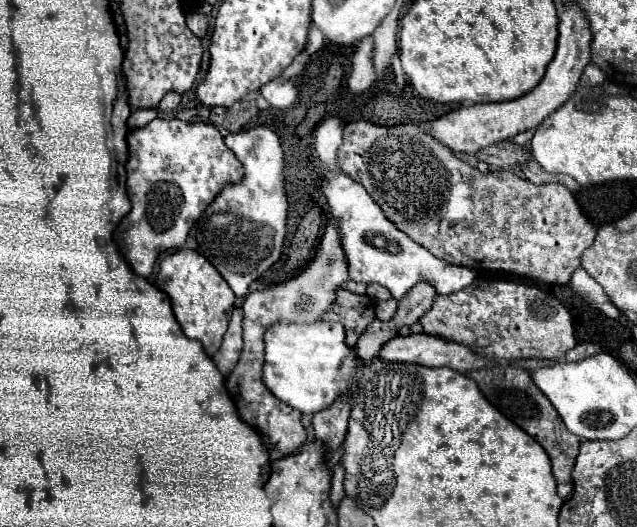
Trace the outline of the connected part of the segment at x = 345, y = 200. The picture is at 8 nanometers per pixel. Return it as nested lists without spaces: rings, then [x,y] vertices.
[[[340,118],[322,120],[316,128],[316,152],[318,152],[320,162],[324,164],[322,190],[328,198],[332,216],[338,218],[338,228],[340,228],[342,246],[348,258],[350,278],[354,282],[364,282],[364,284],[378,282],[384,288],[388,288],[396,300],[400,300],[420,280],[430,282],[436,288],[437,294],[441,295],[452,294],[472,284],[472,280],[476,278],[476,270],[470,270],[466,266],[446,264],[438,260],[432,252],[428,252],[424,246],[420,246],[418,242],[406,238],[404,232],[398,230],[386,218],[382,208],[374,204],[374,200],[368,196],[362,184],[346,176],[338,168],[336,152],[338,152],[338,146],[342,144],[342,132],[344,132],[344,122]]]

